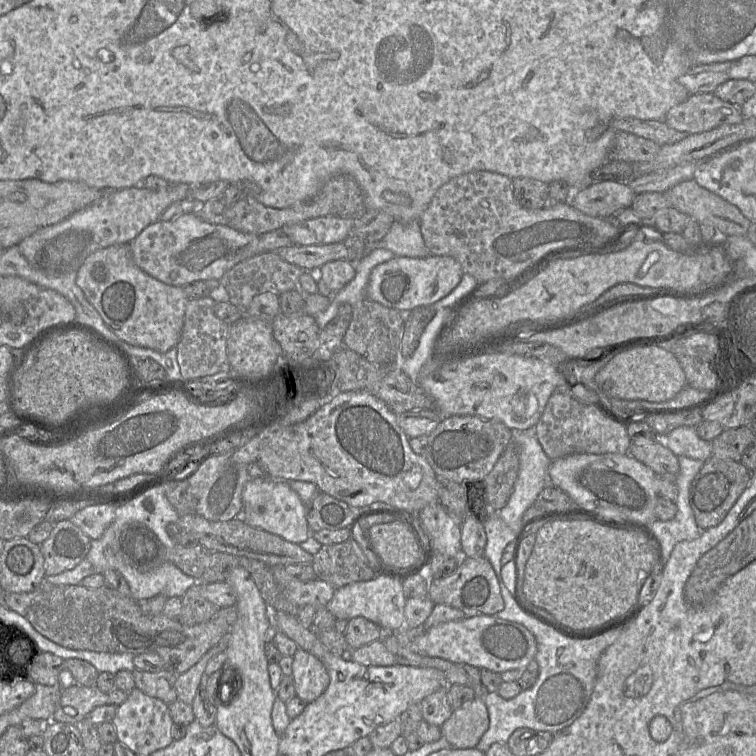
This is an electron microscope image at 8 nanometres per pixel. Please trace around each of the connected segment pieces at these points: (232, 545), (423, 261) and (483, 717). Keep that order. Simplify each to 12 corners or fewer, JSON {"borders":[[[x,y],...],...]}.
{"borders":[[[241,518],[176,523],[209,552],[255,559],[270,568],[311,564],[299,544]],[[449,256],[399,257],[371,271],[366,297],[399,311],[460,283]],[[477,695],[440,726],[455,749],[476,748],[489,727]]]}

